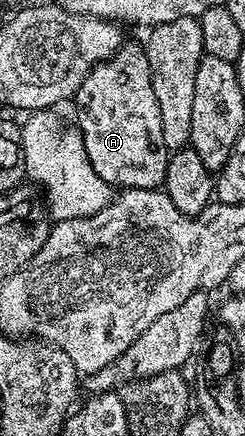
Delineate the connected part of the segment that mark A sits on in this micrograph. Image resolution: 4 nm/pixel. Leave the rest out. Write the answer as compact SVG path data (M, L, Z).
M123 42L116 54L91 69L75 93L72 106L78 110L76 126L82 133L86 156L96 177L104 180L111 189L153 191L165 184L168 152L160 126L160 105L156 105L156 92L152 90L152 73L148 69L146 48L141 42Z

